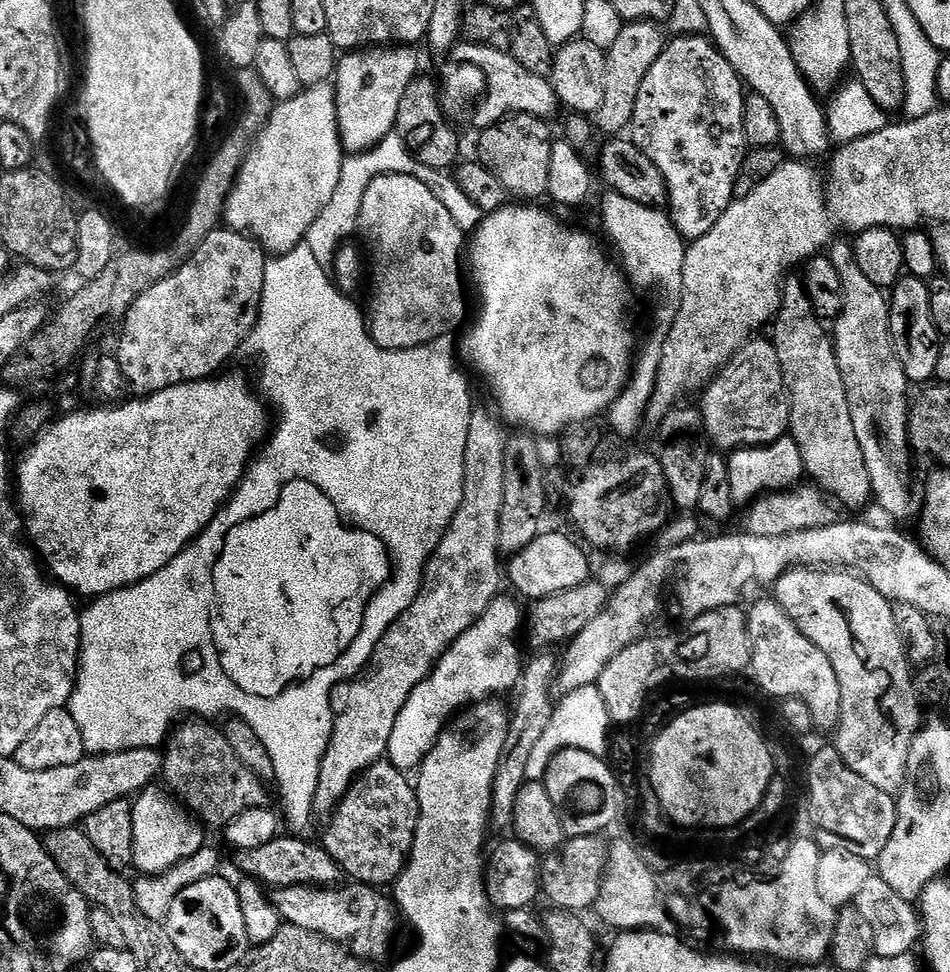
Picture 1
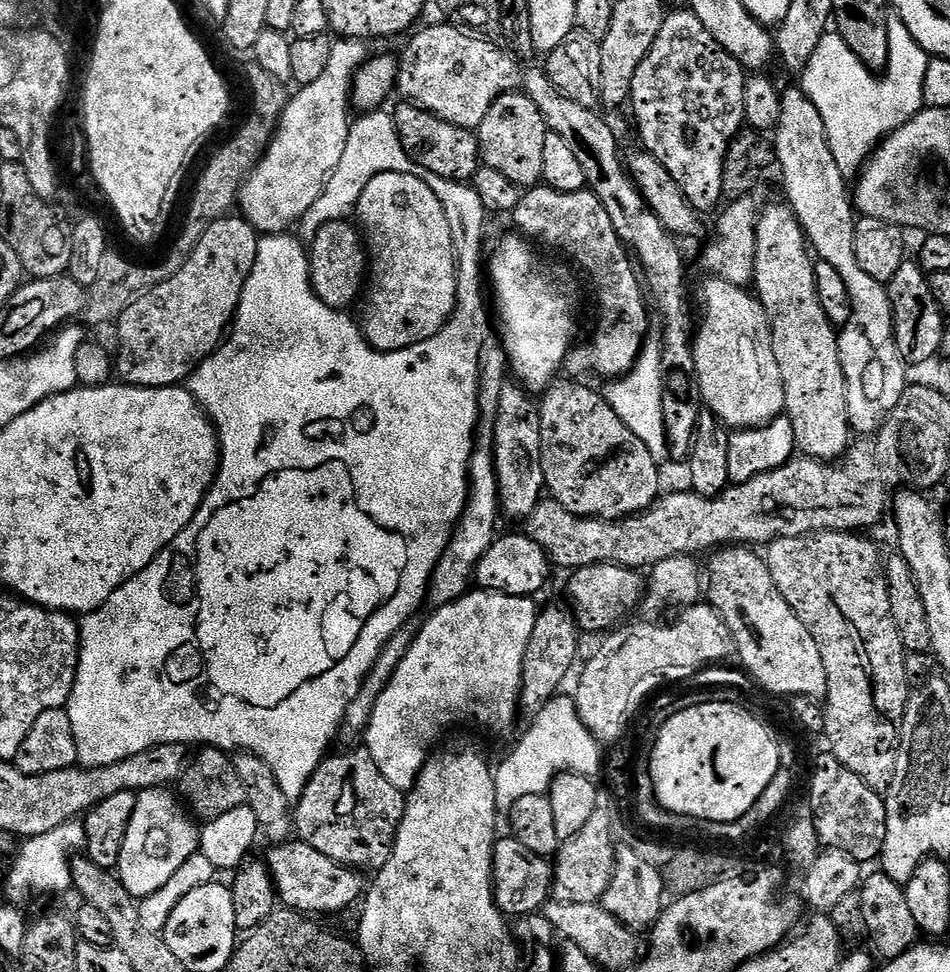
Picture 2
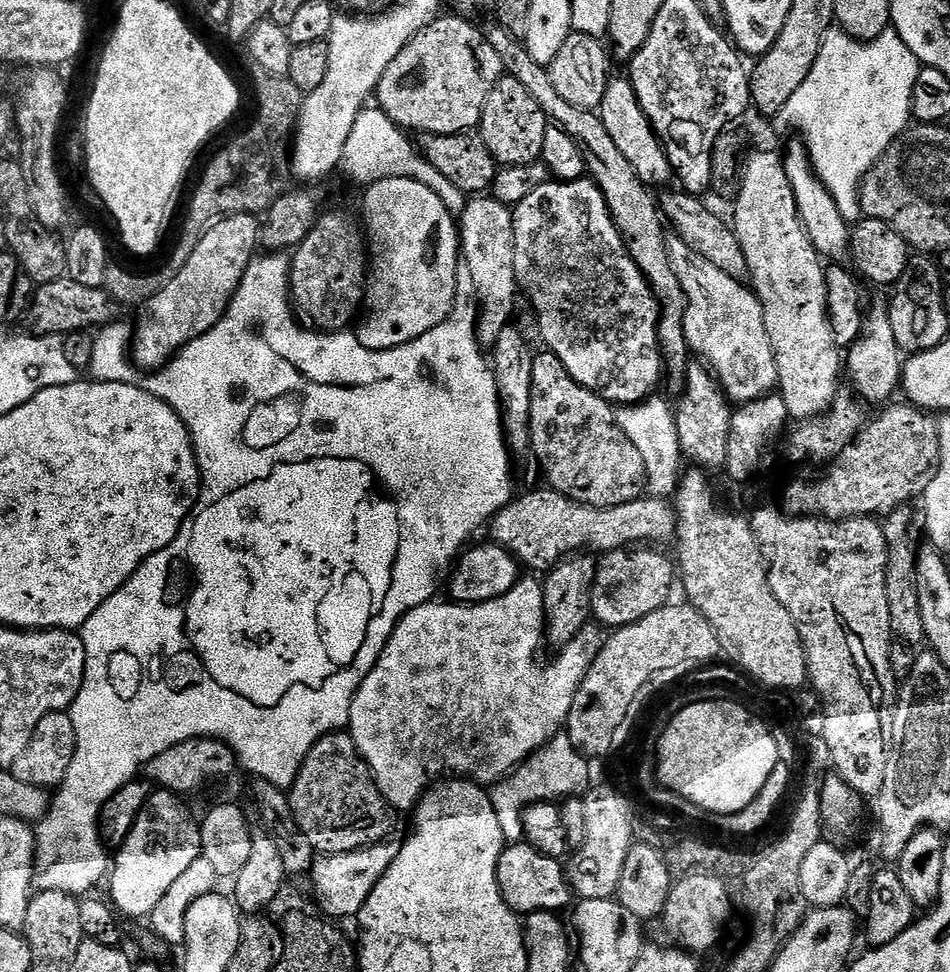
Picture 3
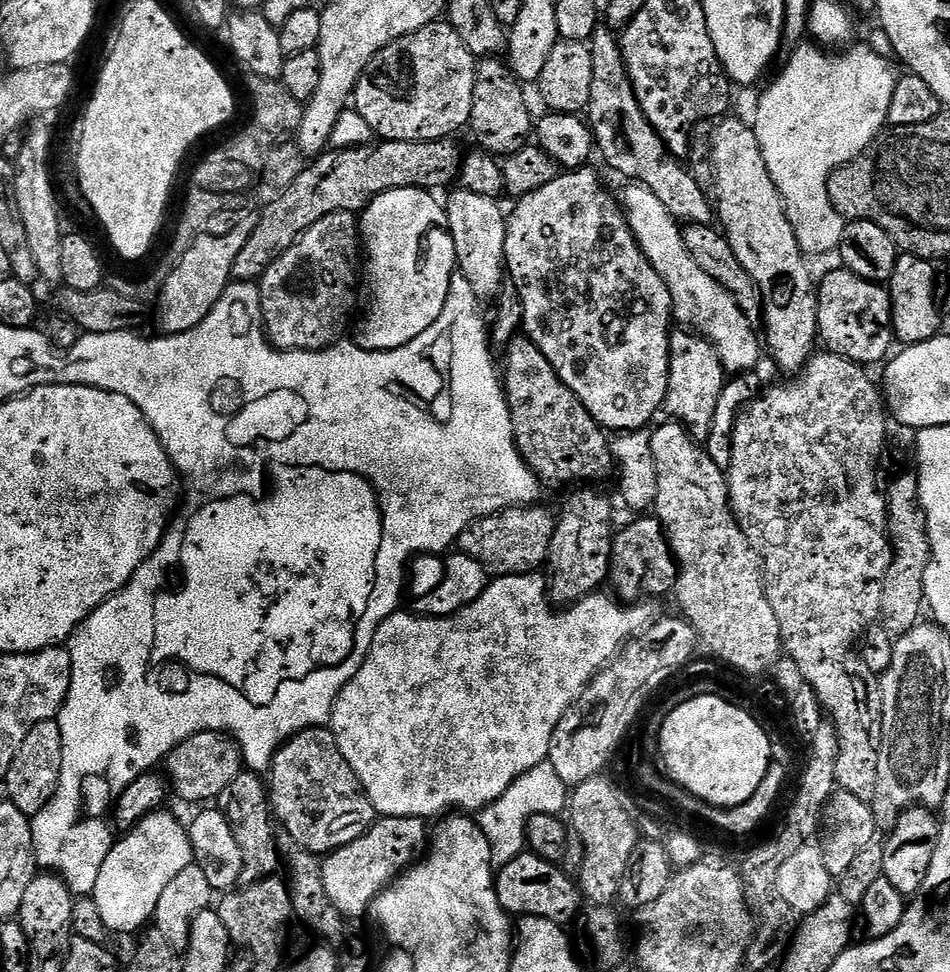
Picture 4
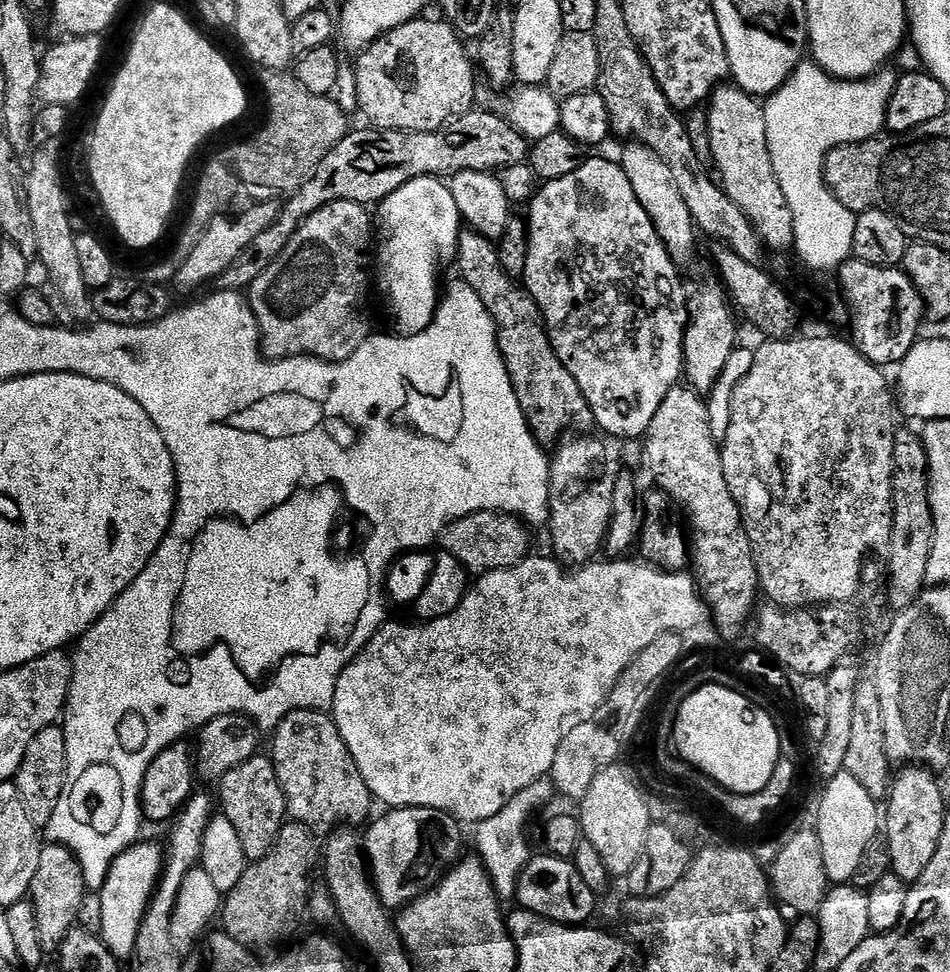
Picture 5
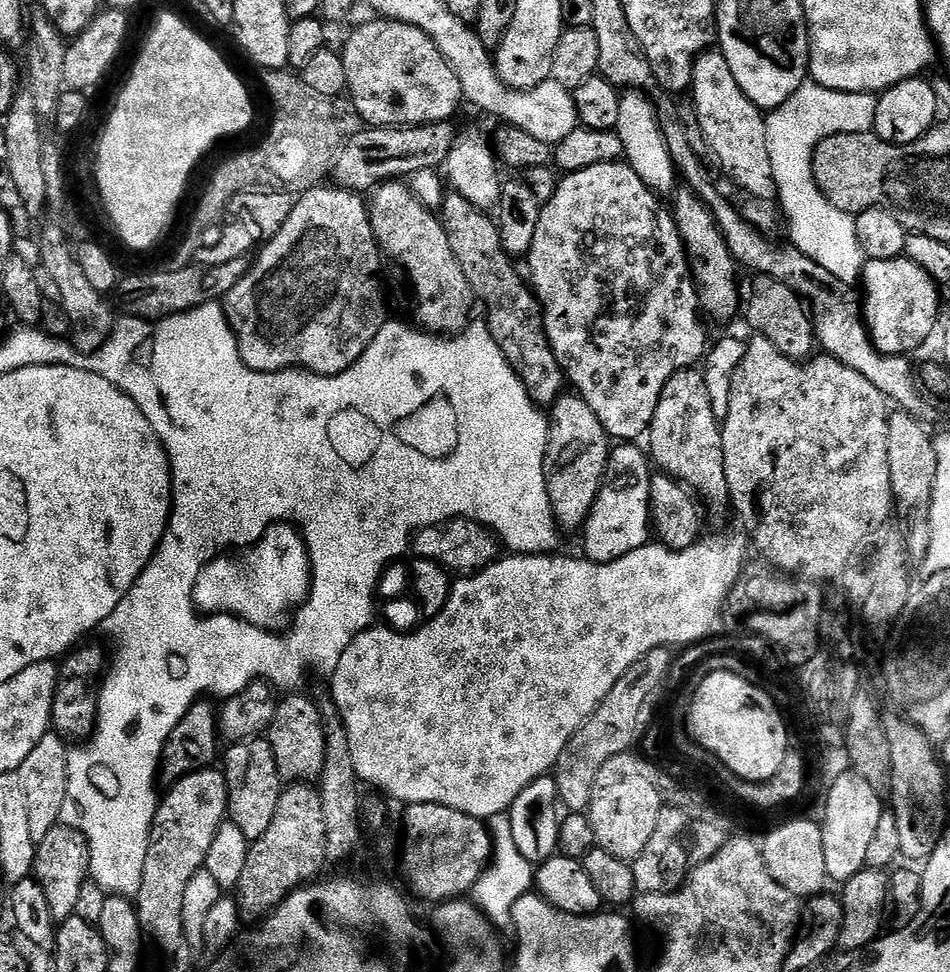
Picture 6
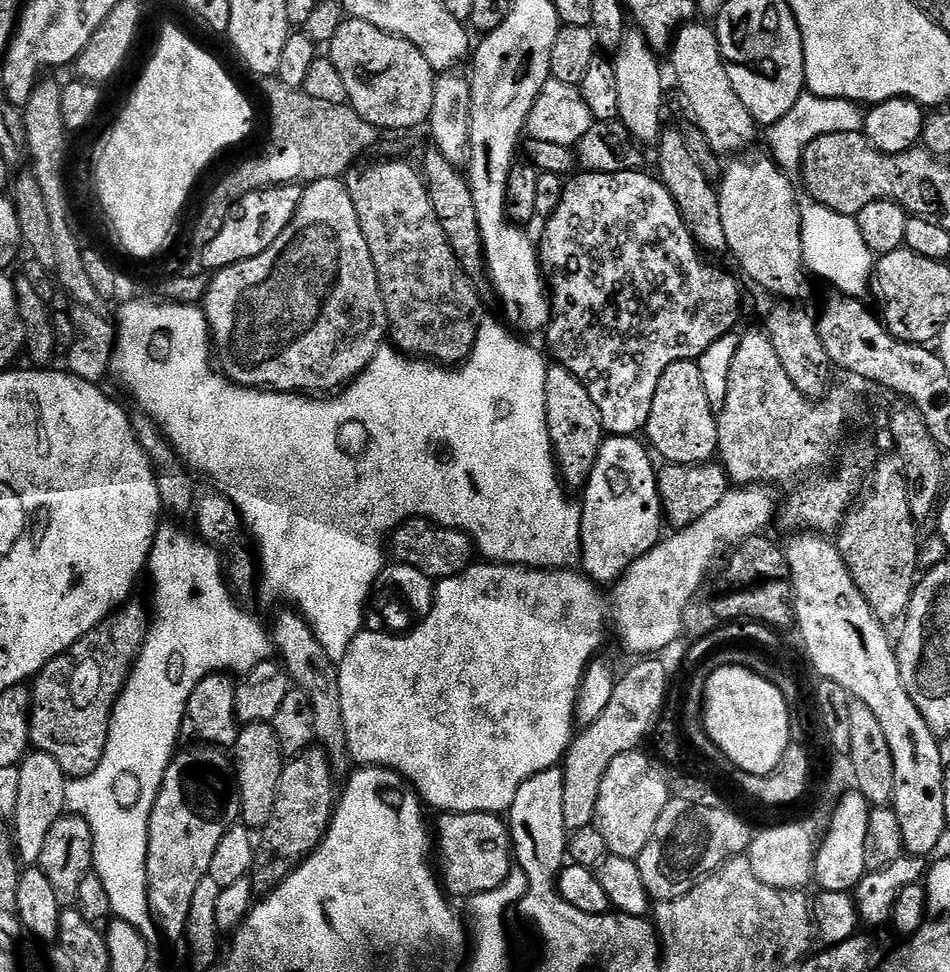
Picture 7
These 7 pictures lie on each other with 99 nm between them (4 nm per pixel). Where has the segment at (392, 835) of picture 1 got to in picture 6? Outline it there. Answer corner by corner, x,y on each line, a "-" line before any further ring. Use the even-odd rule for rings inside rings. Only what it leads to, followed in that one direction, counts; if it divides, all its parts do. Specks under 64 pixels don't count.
288,694
285,696
288,696
283,701
282,699
277,703
276,705
276,713
274,714
274,718
272,719
272,727
268,729
266,733
266,739
269,741
269,743
272,744
273,752
274,752
274,758
276,759
277,764
277,770
280,773
280,779
284,782
312,782
312,779
319,777
321,775
321,772
323,770
323,766
325,764
326,759
326,742
324,746
324,729
325,725
321,721
320,716
320,709
318,707
317,701
307,700
304,696
292,696
296,694

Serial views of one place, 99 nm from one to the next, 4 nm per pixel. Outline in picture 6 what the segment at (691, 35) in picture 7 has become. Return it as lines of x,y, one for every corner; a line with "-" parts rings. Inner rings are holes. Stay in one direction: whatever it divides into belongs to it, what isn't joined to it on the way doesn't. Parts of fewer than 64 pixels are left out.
709,50
696,57
696,63
692,65
691,96
700,132
704,135
705,142
712,147
721,170
754,199
772,200
776,195
776,188
771,176
770,154
764,133
766,116
746,98
723,52

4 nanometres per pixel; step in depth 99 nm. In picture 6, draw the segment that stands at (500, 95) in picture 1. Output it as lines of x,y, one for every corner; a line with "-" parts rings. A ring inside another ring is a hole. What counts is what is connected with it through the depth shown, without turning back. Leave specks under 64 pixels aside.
372,18
369,24
364,24
361,28
356,28
348,36
348,41
342,47
342,55
344,58
344,69
346,70
346,78
348,86
347,95
350,97
350,103
356,109
361,121
368,126
419,126
422,124
438,124
441,122
451,121
452,115
456,112
456,107
462,104
462,95
460,91
459,80
455,72
444,60
439,50
436,49
435,42
426,35
422,30
418,30
409,24
399,24
396,20
386,20
383,18

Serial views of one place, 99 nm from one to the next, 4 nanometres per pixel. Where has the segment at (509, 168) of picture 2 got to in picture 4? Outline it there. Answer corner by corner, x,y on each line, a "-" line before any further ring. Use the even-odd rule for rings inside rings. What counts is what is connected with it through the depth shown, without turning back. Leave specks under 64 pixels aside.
492,56
485,59
478,68
476,82
476,104
472,107
471,127
477,128
482,135
488,136
493,153
516,152
531,136
534,136
534,116
528,109
528,100
524,97
521,77
502,58

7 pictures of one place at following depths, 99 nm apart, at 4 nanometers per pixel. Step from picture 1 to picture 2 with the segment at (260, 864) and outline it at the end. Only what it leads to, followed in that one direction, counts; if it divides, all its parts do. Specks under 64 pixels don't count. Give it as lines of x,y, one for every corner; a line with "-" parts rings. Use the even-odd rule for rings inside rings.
292,838
287,843
269,847
266,863
269,874
275,884
279,903
295,912
316,914
312,912
338,912
350,907
363,897
364,884
357,869
336,864
326,854
318,854
314,846
305,844
299,838

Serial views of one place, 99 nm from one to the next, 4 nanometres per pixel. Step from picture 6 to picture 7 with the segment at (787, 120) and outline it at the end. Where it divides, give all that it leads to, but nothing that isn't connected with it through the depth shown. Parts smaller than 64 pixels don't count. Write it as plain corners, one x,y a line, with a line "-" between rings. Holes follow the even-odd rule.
805,94
798,98
798,102
794,102
791,110
777,124
767,129
769,148
767,151
780,167
799,169
806,146
814,142
814,138
839,132
859,132
864,127
864,118
865,113
861,105
854,104
850,100
835,100

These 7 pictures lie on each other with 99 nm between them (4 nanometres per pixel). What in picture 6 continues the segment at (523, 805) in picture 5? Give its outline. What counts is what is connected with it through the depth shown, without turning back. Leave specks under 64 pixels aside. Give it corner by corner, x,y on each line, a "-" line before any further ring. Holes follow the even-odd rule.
507,813
492,816
488,827
493,838
493,856
471,888
470,900
497,929
507,929
511,925
514,903
533,889
534,868
514,842
511,820

